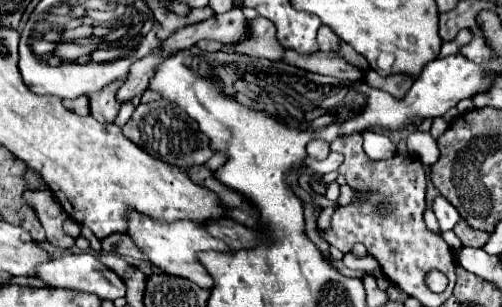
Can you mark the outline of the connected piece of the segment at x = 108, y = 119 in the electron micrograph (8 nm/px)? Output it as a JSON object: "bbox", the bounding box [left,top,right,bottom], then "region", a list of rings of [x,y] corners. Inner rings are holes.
{"bbox":[89,83,121,123],"region":[[[113,83],[109,87],[105,87],[99,93],[91,93],[89,95],[89,103],[91,103],[91,115],[101,121],[101,123],[113,123],[113,119],[117,117],[117,111],[121,107],[121,103],[115,99],[115,91],[121,87],[119,83]]]}

